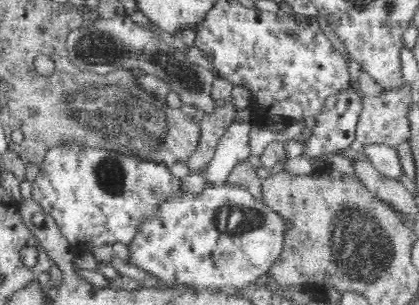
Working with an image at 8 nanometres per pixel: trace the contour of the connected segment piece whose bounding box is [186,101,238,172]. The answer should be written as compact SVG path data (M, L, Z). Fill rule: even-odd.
M229 101L212 112L199 114L197 118L200 127L198 144L186 161L190 172L198 172L208 166L218 148L218 142L222 140L228 126L232 124L237 111L236 104Z

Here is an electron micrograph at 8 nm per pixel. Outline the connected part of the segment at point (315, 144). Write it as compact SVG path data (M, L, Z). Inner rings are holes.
M350 87L346 90L334 93L326 99L323 109L315 118L315 125L307 141L307 155L310 158L324 157L328 152L341 152L342 149L350 147L355 140L356 118L360 112L360 98L357 91Z

